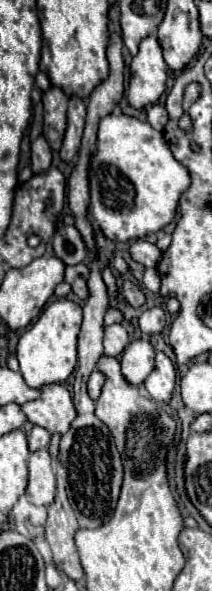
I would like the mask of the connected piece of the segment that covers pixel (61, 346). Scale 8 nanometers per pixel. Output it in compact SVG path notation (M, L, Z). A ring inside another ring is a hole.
M65 298L49 302L39 320L19 338L17 360L21 376L29 388L41 390L45 384L65 382L77 366L77 334L81 328L81 306Z

